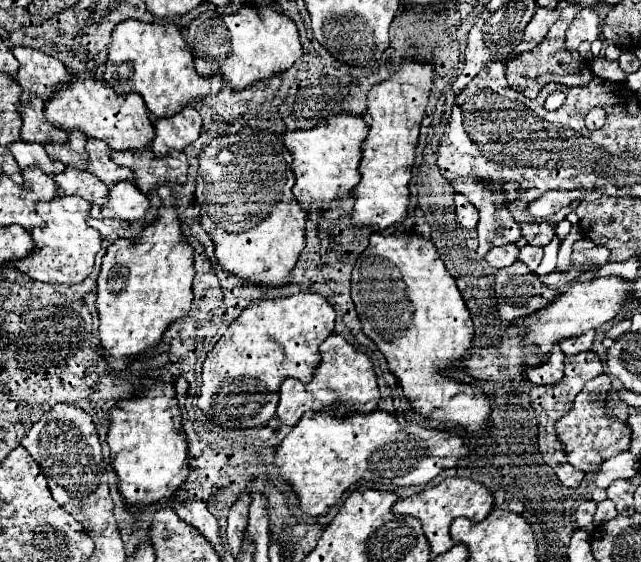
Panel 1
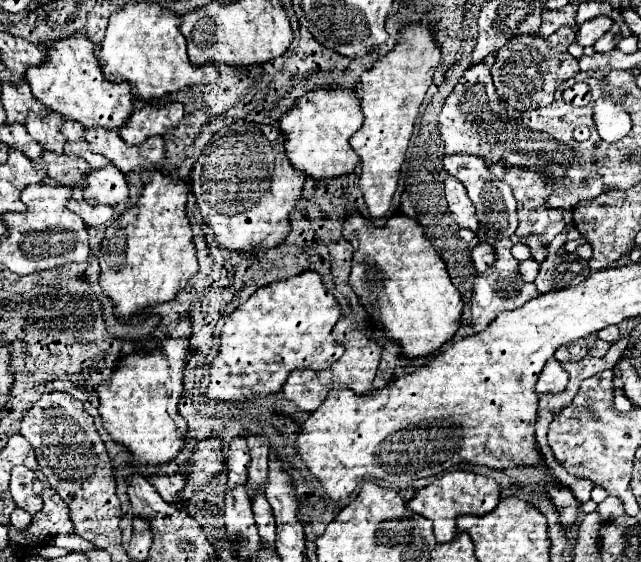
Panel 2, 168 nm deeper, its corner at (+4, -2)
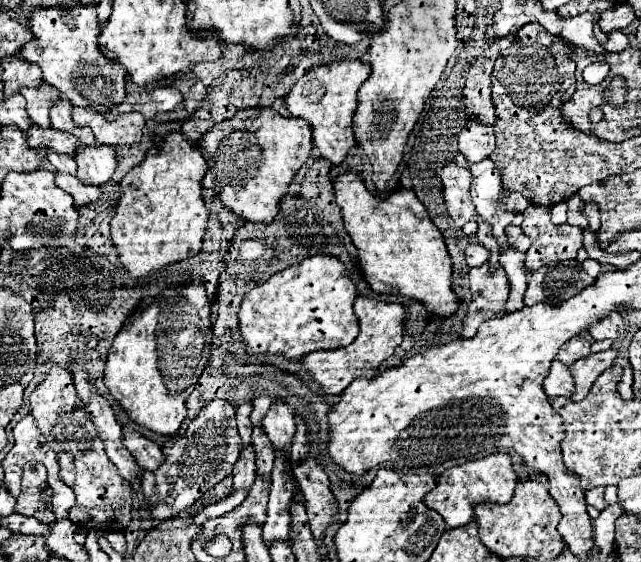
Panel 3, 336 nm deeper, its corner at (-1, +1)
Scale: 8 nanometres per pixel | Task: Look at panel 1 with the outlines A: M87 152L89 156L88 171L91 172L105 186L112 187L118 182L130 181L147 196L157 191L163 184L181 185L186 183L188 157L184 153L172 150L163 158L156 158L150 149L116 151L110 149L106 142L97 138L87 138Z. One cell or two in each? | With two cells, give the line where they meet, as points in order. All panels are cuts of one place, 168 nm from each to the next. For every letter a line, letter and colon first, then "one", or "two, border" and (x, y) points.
A: two, border (113, 150), (110, 153), (110, 157), (116, 163), (127, 167), (134, 175), (135, 182)

